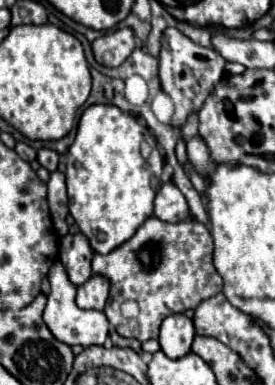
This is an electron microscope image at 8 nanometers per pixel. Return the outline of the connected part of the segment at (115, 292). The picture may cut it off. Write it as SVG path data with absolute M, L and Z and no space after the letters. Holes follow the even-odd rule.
M154 215L148 217L124 245L106 255L96 253L92 259L92 271L108 277L112 283L110 299L104 309L108 321L122 337L134 337L142 343L158 339L158 327L168 315L196 309L204 299L222 291L222 277L214 269L212 251L212 235L200 221L164 223ZM128 299L140 305L140 315L136 319L126 319L120 313L120 305Z

